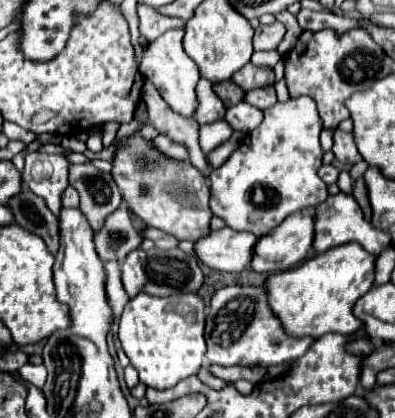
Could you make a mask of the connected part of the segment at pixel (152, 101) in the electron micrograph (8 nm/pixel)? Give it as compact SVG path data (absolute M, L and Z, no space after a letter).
M152 83L144 85L144 101L148 105L148 117L150 123L156 125L156 129L160 129L160 133L168 135L174 141L186 143L190 147L190 161L196 163L196 167L206 173L208 169L208 161L206 155L202 153L200 145L198 145L198 123L194 123L194 119L182 117L176 111L172 111L164 99L160 97L160 93L156 91L156 87Z

